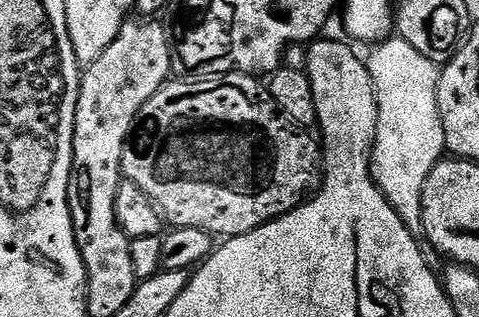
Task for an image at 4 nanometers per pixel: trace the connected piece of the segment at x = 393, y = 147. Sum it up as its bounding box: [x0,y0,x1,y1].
[367,37,445,233]

